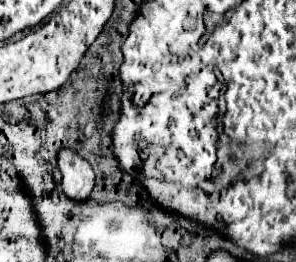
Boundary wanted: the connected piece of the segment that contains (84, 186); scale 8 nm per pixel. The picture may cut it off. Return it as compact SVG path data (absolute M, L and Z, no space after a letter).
M58 150L58 170L62 174L62 190L68 198L86 200L90 196L94 186L94 170L76 150Z

